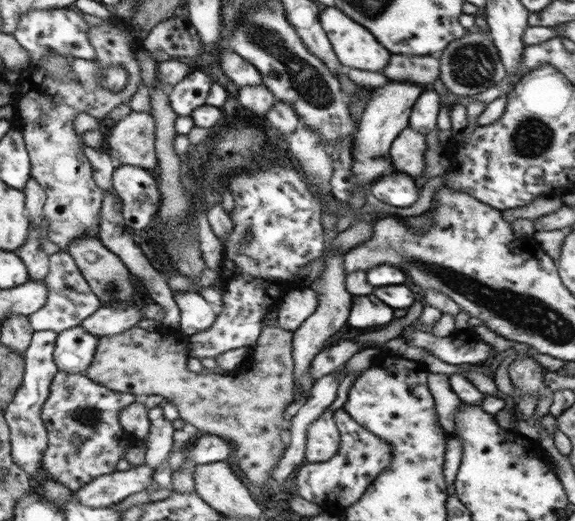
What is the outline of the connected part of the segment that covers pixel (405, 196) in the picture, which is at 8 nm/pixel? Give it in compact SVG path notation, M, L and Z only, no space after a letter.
M403 172L381 176L370 186L372 194L379 201L395 207L409 207L417 201L415 179Z

